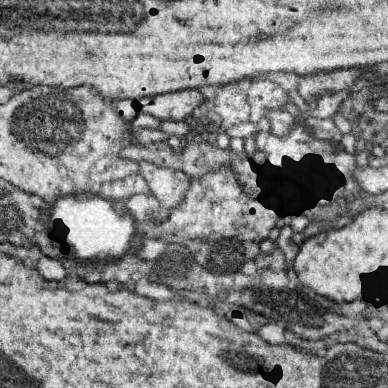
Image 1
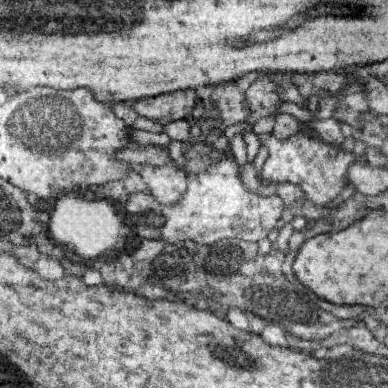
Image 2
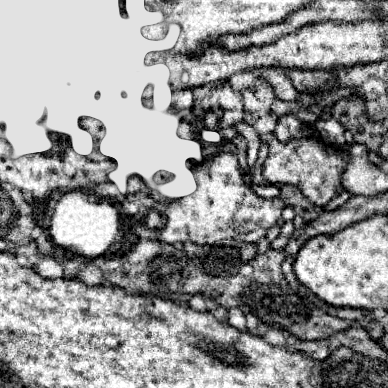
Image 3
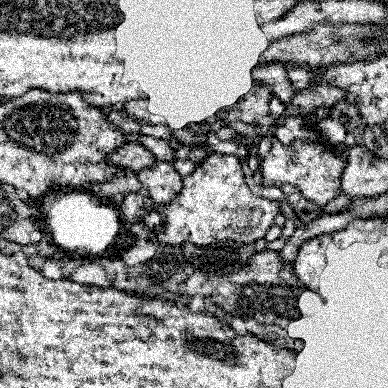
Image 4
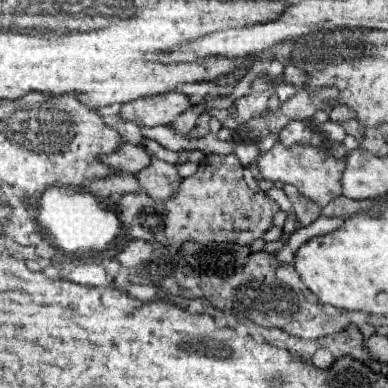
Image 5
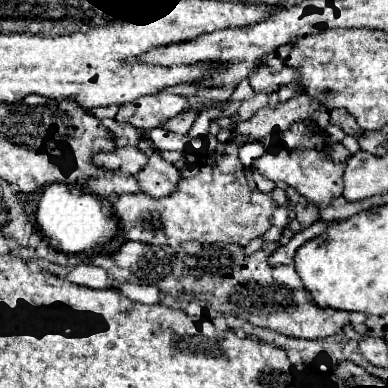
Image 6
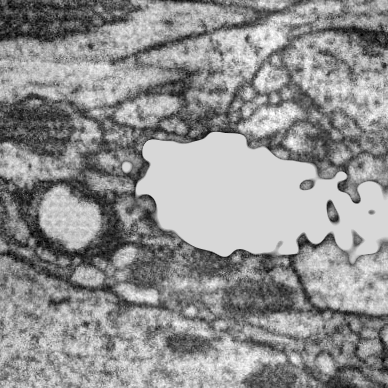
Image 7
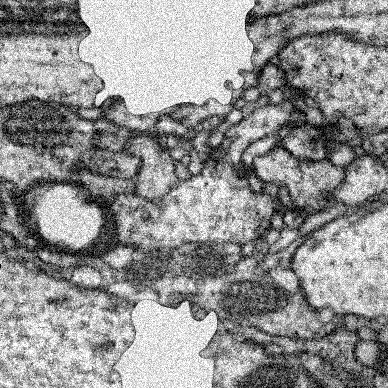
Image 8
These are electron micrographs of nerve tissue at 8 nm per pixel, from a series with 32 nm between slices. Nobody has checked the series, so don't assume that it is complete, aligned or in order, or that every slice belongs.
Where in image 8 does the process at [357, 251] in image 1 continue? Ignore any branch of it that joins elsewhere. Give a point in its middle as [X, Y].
[371, 264]

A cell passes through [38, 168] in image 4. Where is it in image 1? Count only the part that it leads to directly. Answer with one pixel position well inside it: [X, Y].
[57, 143]

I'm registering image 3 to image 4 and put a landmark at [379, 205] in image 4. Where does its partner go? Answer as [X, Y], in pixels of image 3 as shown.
[379, 205]

